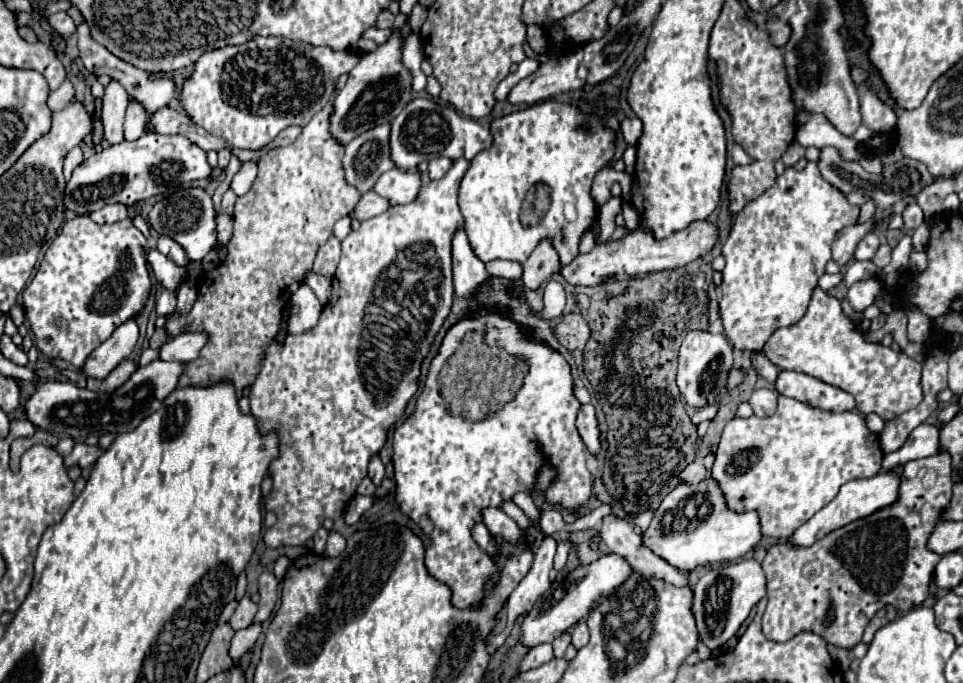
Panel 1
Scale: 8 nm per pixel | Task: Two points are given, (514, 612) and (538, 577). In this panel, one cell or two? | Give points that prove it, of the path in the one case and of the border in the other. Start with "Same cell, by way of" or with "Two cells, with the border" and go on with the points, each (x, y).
Same cell, by way of (518, 592)

